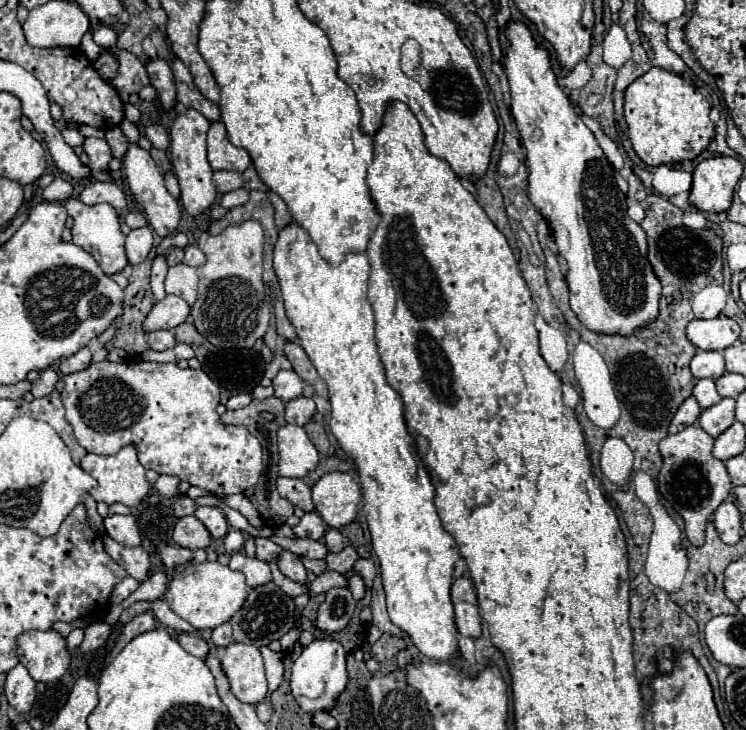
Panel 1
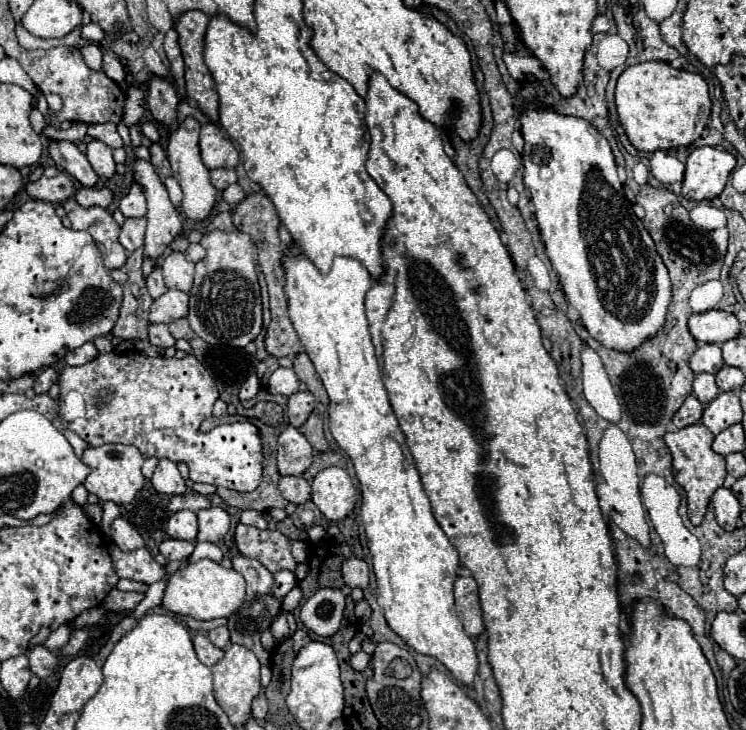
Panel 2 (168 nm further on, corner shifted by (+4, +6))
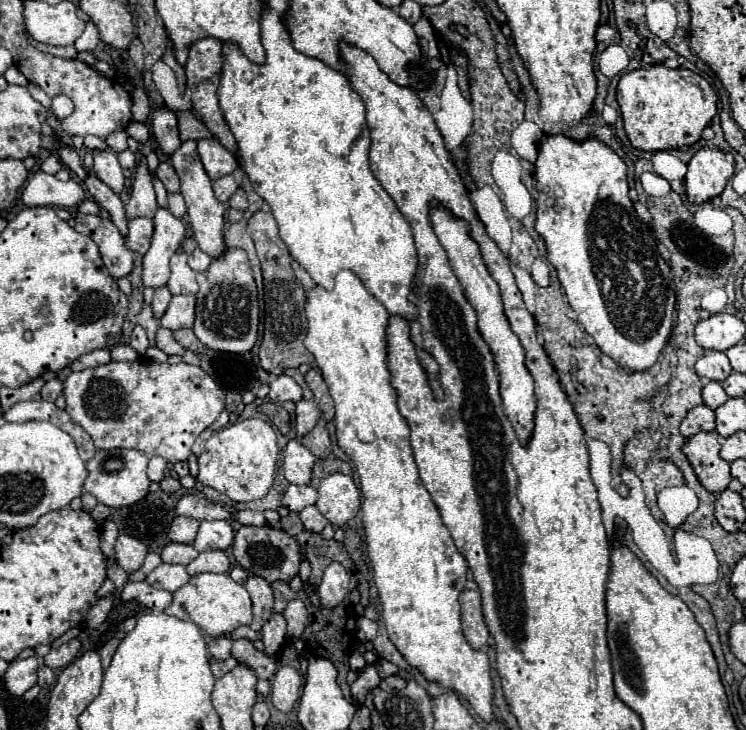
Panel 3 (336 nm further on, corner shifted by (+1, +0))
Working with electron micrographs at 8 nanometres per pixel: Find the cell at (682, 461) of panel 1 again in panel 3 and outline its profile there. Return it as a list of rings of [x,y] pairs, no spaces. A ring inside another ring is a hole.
[[[698,432],[682,446],[698,482],[712,494],[726,490],[730,478],[730,464],[720,458],[720,442],[716,432]]]

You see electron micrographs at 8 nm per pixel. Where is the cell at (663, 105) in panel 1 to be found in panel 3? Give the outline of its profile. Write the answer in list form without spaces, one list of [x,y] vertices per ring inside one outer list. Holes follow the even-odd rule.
[[[652,64],[622,74],[616,100],[620,104],[628,140],[634,148],[646,152],[696,144],[702,136],[702,130],[711,123],[718,111],[717,93],[702,76],[684,68],[672,70],[664,64]]]

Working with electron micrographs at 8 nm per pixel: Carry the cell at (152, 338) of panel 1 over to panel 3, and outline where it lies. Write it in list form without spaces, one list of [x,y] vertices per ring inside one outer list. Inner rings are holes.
[[[160,328],[160,330],[156,332],[156,346],[158,346],[162,352],[166,352],[166,354],[178,354],[178,356],[184,354],[184,348],[174,340],[172,332],[166,330],[166,328]]]

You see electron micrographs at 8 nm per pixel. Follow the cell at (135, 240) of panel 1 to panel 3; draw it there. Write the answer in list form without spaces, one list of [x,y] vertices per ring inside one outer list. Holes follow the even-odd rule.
[[[132,218],[128,220],[128,236],[126,248],[136,254],[146,254],[150,246],[150,238],[154,232],[154,224],[150,218]]]

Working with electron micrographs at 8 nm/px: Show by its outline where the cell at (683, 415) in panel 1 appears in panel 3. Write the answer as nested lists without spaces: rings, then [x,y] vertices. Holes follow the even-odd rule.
[[[700,404],[700,406],[694,406],[686,414],[686,418],[680,424],[680,434],[684,438],[690,438],[690,436],[694,436],[694,434],[698,434],[702,430],[708,430],[710,432],[714,428],[716,428],[716,424],[714,424],[714,412],[708,406]]]

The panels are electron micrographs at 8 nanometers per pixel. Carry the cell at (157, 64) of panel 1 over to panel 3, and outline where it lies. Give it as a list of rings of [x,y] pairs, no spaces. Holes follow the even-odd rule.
[[[162,106],[154,112],[152,118],[152,132],[156,142],[160,144],[164,154],[172,154],[182,142],[178,138],[178,120],[176,120],[176,112],[172,112],[170,108]]]

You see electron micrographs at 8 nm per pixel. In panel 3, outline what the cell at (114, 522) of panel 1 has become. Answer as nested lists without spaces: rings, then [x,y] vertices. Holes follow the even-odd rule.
[[[120,534],[118,540],[116,540],[116,560],[118,564],[126,570],[126,572],[136,572],[142,564],[144,564],[144,558],[148,554],[146,546],[142,542],[138,542],[136,538],[128,536],[128,534]]]

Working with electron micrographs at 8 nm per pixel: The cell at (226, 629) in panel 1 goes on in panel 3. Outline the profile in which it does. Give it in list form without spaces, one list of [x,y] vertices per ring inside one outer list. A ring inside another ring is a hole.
[[[218,636],[218,638],[210,640],[208,652],[216,660],[226,660],[230,656],[230,646],[232,646],[232,640],[228,636]]]

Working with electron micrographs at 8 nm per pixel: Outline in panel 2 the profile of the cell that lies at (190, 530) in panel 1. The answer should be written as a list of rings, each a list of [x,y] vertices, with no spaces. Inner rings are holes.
[[[179,510],[171,514],[167,522],[167,534],[177,540],[195,540],[197,536],[197,516],[189,510]]]

